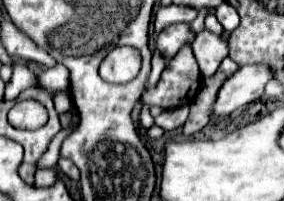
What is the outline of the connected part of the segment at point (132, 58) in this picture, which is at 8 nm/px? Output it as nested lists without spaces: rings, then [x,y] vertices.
[[[114,47],[100,65],[100,77],[108,83],[132,81],[142,65],[142,57],[134,47]]]

